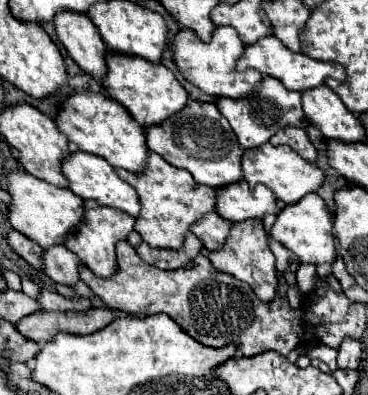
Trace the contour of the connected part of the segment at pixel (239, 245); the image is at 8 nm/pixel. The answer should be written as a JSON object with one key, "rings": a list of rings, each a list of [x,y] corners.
{"rings":[[[245,220],[243,224],[235,224],[235,228],[231,228],[231,240],[227,240],[227,248],[223,248],[223,252],[215,252],[215,254],[211,252],[209,260],[219,272],[231,274],[237,280],[247,282],[261,302],[269,304],[275,300],[275,288],[277,288],[275,256],[269,250],[267,234],[263,230],[261,220]]]}

